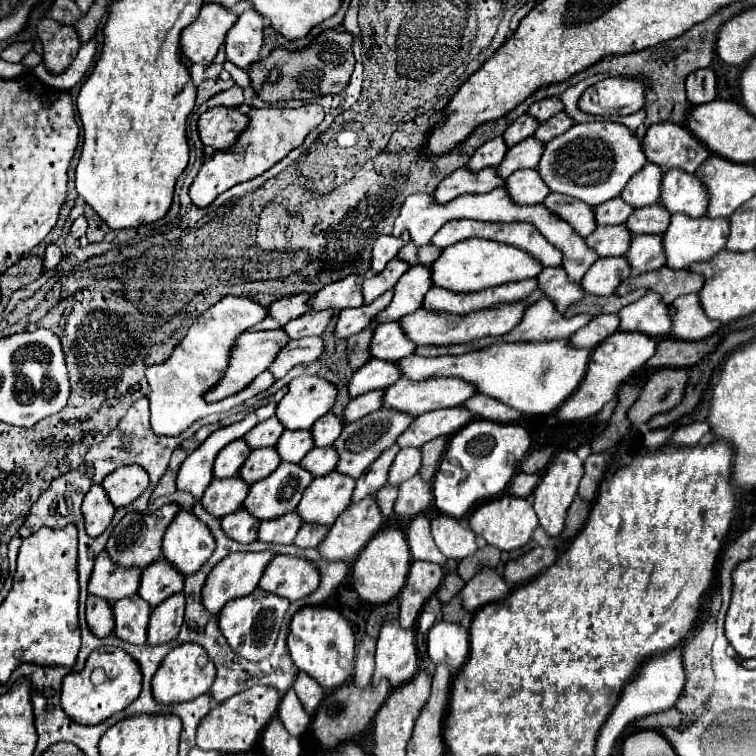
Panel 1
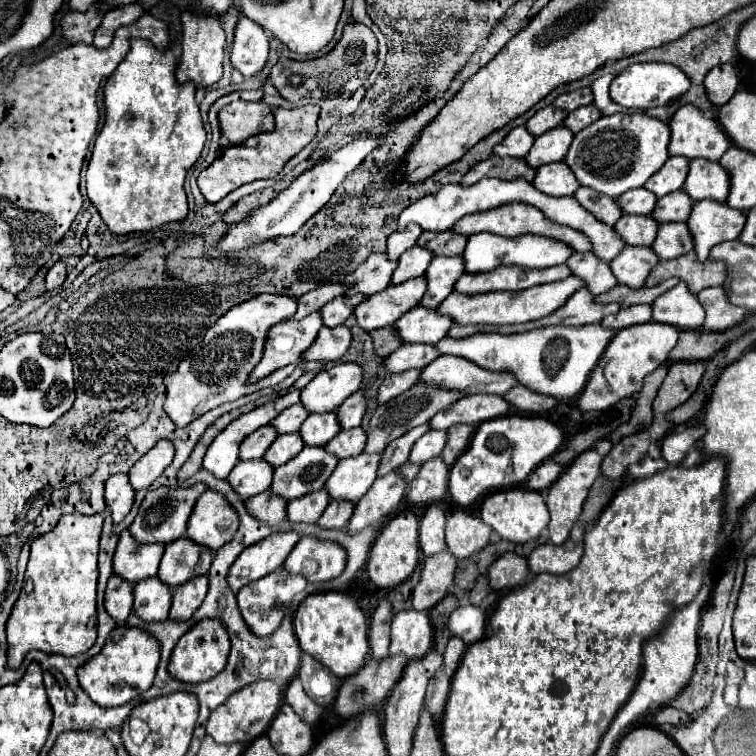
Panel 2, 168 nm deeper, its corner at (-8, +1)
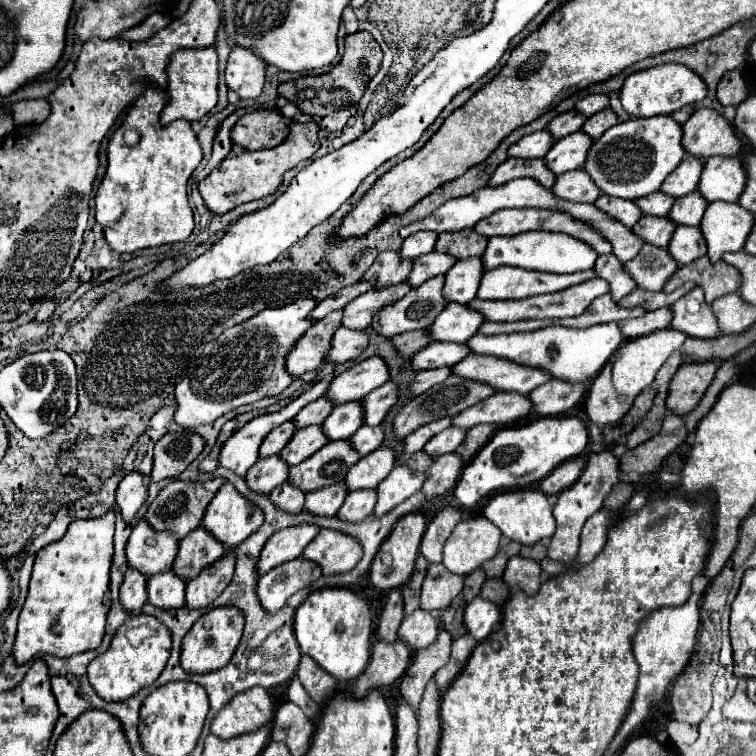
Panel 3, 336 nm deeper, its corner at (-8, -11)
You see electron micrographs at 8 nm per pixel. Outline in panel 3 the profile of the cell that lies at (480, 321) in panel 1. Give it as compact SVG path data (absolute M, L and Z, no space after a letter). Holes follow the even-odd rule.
M592 278L584 284L576 284L572 288L566 288L564 292L554 292L554 294L542 294L536 298L524 298L524 300L472 300L468 302L468 308L474 312L480 312L484 320L488 322L520 322L520 320L540 320L540 318L568 318L568 316L578 316L582 314L590 302L602 294L608 292L608 282L602 278Z

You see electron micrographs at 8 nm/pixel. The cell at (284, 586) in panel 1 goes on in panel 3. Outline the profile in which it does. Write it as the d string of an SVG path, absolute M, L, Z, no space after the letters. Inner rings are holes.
M320 530L318 536L306 546L302 558L322 568L322 576L350 572L362 556L360 544L346 534L334 530Z

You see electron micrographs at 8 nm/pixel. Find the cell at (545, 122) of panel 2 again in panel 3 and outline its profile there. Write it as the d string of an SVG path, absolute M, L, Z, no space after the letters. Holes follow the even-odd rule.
M570 110L570 112L564 112L564 114L550 120L548 132L554 136L554 140L558 140L558 138L564 138L564 136L580 130L584 120L586 120L586 116L578 114L576 110Z

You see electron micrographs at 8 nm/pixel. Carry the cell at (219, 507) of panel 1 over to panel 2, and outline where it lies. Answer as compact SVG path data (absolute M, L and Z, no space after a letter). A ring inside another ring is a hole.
M254 458L236 464L236 468L228 476L228 482L232 484L232 488L236 488L236 492L240 492L240 496L248 500L258 492L268 490L272 484L272 476L274 466L264 458Z

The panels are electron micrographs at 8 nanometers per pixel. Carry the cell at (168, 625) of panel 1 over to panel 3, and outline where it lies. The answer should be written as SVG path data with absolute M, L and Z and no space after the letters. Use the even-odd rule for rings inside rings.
M226 554L222 560L214 562L210 568L204 568L200 576L188 580L186 584L186 608L200 610L212 604L214 598L228 586L234 574L234 556Z

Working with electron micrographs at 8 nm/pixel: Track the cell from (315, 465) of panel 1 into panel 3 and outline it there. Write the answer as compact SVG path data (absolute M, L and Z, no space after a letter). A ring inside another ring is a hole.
M360 426L352 436L350 436L352 448L360 456L368 456L382 444L382 428L380 426Z

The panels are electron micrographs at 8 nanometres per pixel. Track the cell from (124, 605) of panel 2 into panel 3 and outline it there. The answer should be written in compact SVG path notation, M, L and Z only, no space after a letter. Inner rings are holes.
M128 568L120 586L120 606L130 614L138 614L146 604L146 576Z

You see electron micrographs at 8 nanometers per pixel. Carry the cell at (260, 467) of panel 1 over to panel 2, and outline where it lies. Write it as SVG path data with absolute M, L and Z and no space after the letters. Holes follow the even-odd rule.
M290 432L290 434L280 434L276 438L276 442L268 448L268 452L264 454L264 458L274 464L280 466L284 462L288 462L290 458L298 456L298 452L304 448L304 440L300 436L300 432Z

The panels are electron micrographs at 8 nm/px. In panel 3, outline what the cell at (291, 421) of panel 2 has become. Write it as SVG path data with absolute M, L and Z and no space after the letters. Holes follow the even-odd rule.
M322 396L316 402L310 402L308 406L304 406L304 410L300 414L296 414L296 418L292 422L296 424L296 430L300 430L306 426L322 424L330 412L332 412L332 404Z

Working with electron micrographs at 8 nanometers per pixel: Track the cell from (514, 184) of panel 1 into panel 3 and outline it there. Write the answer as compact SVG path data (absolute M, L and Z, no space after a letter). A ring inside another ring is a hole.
M584 170L560 174L552 186L552 192L568 202L594 202L600 196L600 190Z

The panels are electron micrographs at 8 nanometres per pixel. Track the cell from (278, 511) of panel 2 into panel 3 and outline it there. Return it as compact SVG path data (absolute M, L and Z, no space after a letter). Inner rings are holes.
M288 482L274 488L270 492L270 500L272 500L272 504L276 504L276 508L280 508L282 512L288 512L288 514L298 514L304 508L304 494L298 488L290 486Z

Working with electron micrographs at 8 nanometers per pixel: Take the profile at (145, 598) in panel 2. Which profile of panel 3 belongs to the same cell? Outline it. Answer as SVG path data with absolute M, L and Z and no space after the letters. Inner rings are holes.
M172 570L156 574L148 578L148 604L158 610L178 610L184 606L184 588L186 582L174 576Z

